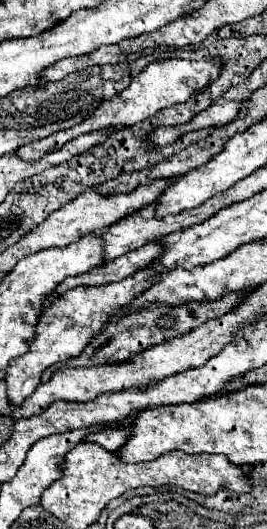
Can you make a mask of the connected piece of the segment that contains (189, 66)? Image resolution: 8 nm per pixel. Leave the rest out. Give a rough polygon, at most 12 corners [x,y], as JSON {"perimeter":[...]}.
{"perimeter":[[222,58],[156,60],[74,128],[22,146],[38,160],[82,134],[142,122],[220,76]]}

